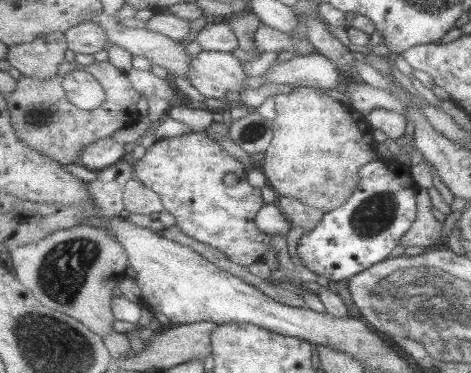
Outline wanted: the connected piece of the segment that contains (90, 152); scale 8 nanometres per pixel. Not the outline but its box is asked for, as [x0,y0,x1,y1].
[81,137,129,170]

